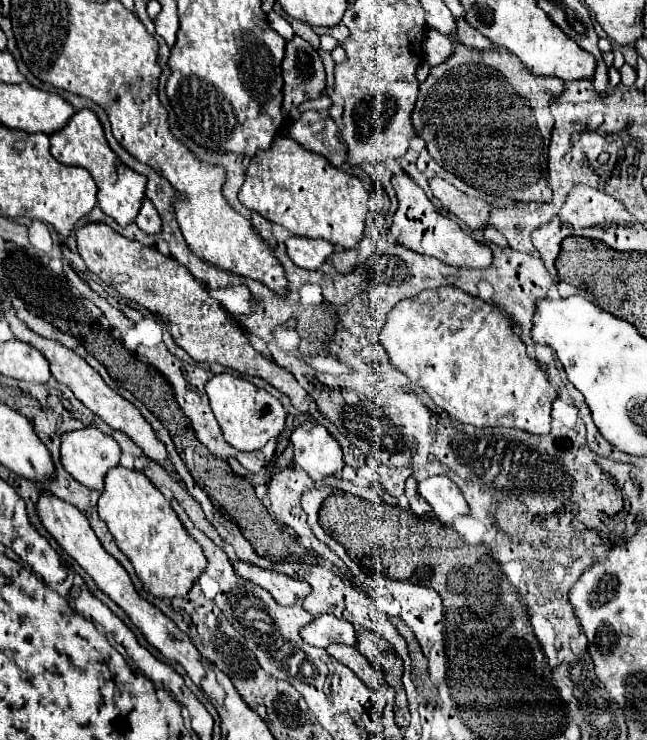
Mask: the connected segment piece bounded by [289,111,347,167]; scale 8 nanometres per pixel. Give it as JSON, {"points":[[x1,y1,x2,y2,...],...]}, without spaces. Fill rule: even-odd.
{"points":[[317,111,301,113,291,125,289,135,305,149,315,151,335,167,347,161,347,149,339,139,339,127,331,117,319,119]]}

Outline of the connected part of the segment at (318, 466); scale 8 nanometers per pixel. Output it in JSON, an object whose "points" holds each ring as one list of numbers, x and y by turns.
{"points":[[301,423,291,435,291,445,295,451,295,463,315,481,335,475,345,465,337,439,323,425]]}

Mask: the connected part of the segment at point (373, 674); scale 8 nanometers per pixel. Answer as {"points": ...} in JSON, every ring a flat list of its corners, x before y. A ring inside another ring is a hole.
{"points":[[333,643,331,647,327,647,327,653,331,657,335,657,339,663,347,665,367,687,371,687,371,689,379,687,379,671,355,647]]}

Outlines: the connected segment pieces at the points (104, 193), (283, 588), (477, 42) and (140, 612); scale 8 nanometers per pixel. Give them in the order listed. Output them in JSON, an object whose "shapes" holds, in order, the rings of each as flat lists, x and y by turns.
{"shapes":[[[91,109,77,111,61,131,55,131,49,135,49,141,51,141,51,155,59,163,85,167,93,175,97,189,99,189,97,201,99,201,99,207,103,209,103,213,113,217,119,225,127,225,137,217,141,203,145,199,147,179,145,179,145,175,139,175,133,169,129,169,125,163,121,163,121,159,113,153,113,149,109,147,109,143,105,139,101,121,97,119,97,115]],[[233,561,233,567,235,567,237,575,267,589,277,603,283,603,287,607,303,601,311,593,311,587,305,581,291,579,277,571,259,569,259,567,255,567,251,563,243,563,243,561]],[[455,19,455,25,457,25,455,35,453,35,455,43,463,43,463,45,469,45,469,47,475,47,475,49,493,47,493,43,485,35,479,35,479,31,475,31,465,19]],[[43,493,43,495,41,495,41,499,39,499,39,503,37,503,37,513,39,513,43,525,47,527,47,531,49,531,49,533,53,535,53,539,61,545,61,549,63,549,69,557,73,557,73,559,85,569,85,573,97,583,97,587,99,587,105,595,109,595,109,597,129,615,129,619,143,631,145,639,147,639,151,645,155,645,155,647,161,651,163,657,167,657,167,659,177,661,179,665,183,665,185,673,193,679,193,683,195,683,195,685,201,685,201,679,205,677,205,667,203,667,205,659,199,655,199,651,195,649,195,645,191,643,191,639,189,639,169,617,165,617,161,609,157,609,155,605,151,605,149,601,145,601,145,599,135,591,129,573,117,563,115,557,111,557,111,555,103,549,103,545,99,543,97,535,95,535,93,529,89,527,87,519,85,519,75,507,71,507,69,503,61,501,61,499,57,499,57,497,49,495,49,493]]]}

